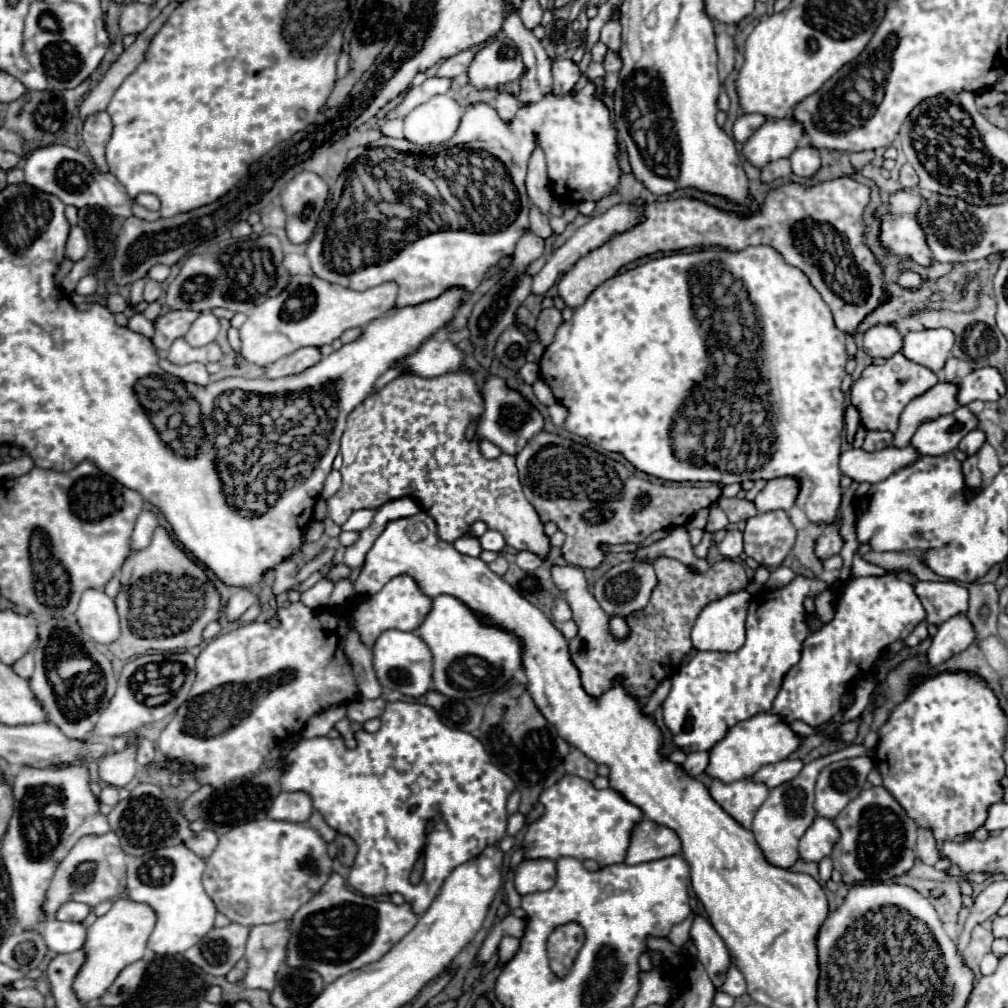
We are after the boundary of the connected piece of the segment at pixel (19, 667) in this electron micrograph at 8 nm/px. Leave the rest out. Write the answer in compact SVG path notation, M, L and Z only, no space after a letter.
M29 650L15 666L13 666L15 670L17 670L17 674L19 676L23 676L23 678L29 678L31 674L33 674L33 650Z

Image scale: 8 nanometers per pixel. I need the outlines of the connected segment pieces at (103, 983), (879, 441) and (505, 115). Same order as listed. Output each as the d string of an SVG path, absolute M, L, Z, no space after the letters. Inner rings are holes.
M115 900L113 908L95 920L93 926L87 928L85 938L85 964L79 968L75 980L73 980L73 994L77 996L79 1004L89 1004L93 1000L99 1000L109 984L119 976L119 972L141 960L145 956L145 944L155 926L155 914L145 904L135 904L131 900Z
M869 430L867 436L865 436L865 444L863 444L863 450L865 452L879 452L879 450L887 448L885 440L883 438L875 438L875 436L889 436L889 446L891 446L891 440L893 440L893 434L891 432L875 432L875 430Z
M499 92L499 94L495 96L495 100L493 100L493 106L497 108L497 112L499 112L499 116L501 116L503 120L511 120L511 118L515 116L517 108L519 108L519 100L517 100L515 94Z

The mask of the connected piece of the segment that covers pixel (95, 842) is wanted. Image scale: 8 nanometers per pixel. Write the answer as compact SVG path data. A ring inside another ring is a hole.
M113 832L105 836L85 836L57 866L41 910L45 914L45 920L49 920L55 916L61 904L67 904L71 900L95 908L99 902L119 898L125 892L125 886L125 852L119 846L119 838Z

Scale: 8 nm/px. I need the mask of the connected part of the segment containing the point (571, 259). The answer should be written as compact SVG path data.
M637 198L637 200L627 202L627 204L617 204L617 206L609 208L607 212L603 212L603 214L591 218L591 220L589 220L585 226L581 226L561 248L557 248L557 250L553 252L553 256L549 258L549 262L543 266L543 270L541 270L539 274L535 274L531 292L537 294L537 296L545 296L545 294L557 284L559 276L561 276L563 272L567 272L579 258L583 258L583 256L587 256L589 252L601 248L601 244L607 244L613 236L623 234L623 232L629 232L629 230L633 230L637 224L641 224L641 220L645 220L645 206L647 206L647 202L645 202L643 198Z

